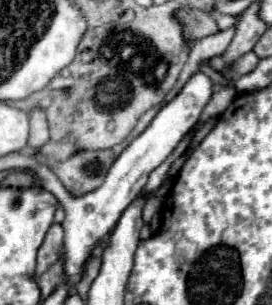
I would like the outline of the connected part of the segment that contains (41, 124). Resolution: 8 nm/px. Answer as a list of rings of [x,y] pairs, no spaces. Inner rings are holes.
[[[35,106],[29,112],[29,120],[31,120],[31,136],[29,136],[29,146],[37,152],[41,150],[47,142],[49,142],[49,128],[47,128],[47,118],[43,108]]]

